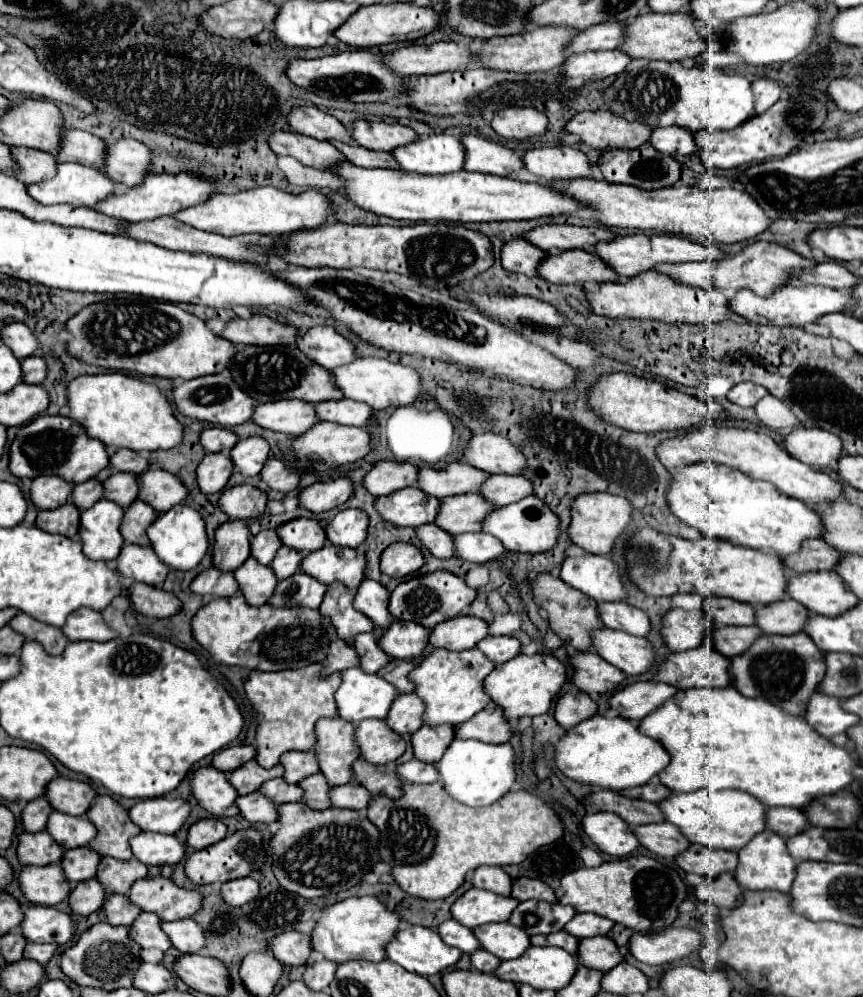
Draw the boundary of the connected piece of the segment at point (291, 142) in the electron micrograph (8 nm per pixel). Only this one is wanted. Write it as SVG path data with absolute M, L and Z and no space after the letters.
M278 130L270 134L268 144L274 154L292 156L304 166L312 166L320 170L330 170L336 162L344 160L344 156L330 142L314 140L310 136L290 130Z

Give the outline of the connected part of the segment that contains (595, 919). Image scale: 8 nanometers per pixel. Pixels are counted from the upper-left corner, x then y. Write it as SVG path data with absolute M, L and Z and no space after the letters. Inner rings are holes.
M576 914L576 918L564 930L568 930L572 936L582 940L582 938L592 938L592 936L606 936L612 930L612 926L614 922L604 916Z

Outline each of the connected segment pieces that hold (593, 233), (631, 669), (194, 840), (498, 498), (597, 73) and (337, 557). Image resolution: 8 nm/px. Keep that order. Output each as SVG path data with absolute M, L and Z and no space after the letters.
M542 224L522 236L542 252L560 252L568 248L592 248L602 240L612 240L614 234L606 228L580 228L562 224Z
M602 628L594 634L594 650L606 662L614 664L630 676L640 676L648 672L656 656L654 646L646 638L630 636L608 628Z
M206 818L206 820L198 820L196 824L190 826L186 844L194 850L202 850L206 846L220 842L224 836L226 836L226 824L218 818Z
M494 474L488 478L488 482L484 482L484 490L480 490L480 494L484 494L484 498L488 498L494 506L508 506L534 494L534 486L524 476Z
M622 50L582 52L582 54L570 54L568 62L564 62L560 72L568 74L568 78L582 76L588 80L600 80L606 76L622 74L630 62L632 58Z
M326 544L324 548L310 552L302 560L300 568L304 568L306 574L314 576L320 582L330 584L334 580L340 580L350 590L358 590L360 582L364 580L366 564L368 560L362 550Z

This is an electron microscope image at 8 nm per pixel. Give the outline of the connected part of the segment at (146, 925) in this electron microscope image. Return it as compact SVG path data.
M142 912L140 918L132 924L132 940L136 940L142 948L158 948L162 952L172 948L168 934L162 930L162 920L158 914Z

